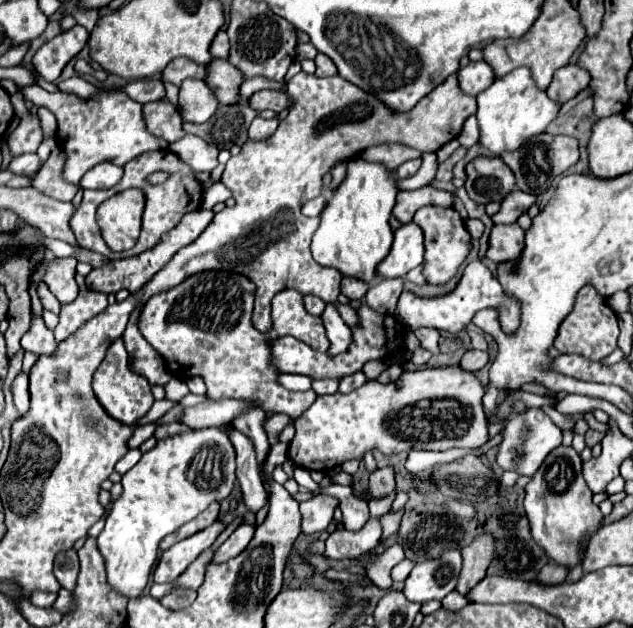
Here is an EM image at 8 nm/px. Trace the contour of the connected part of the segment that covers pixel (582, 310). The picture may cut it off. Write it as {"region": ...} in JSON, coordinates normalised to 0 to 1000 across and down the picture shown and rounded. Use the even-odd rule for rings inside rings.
{"region":[[[927,452],[915,462],[905,497],[886,513],[877,538],[877,554],[889,564],[918,564],[930,573],[953,573],[975,554],[975,535],[975,500],[959,487],[956,475],[949,475],[949,468],[934,452]]]}

